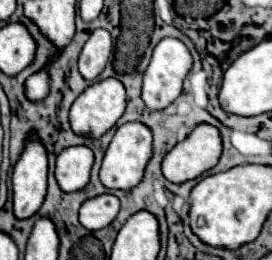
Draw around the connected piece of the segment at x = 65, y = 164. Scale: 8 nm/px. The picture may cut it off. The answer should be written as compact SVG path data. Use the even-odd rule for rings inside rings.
M85 145L63 149L55 161L55 179L61 191L73 193L87 185L93 165L93 151Z

